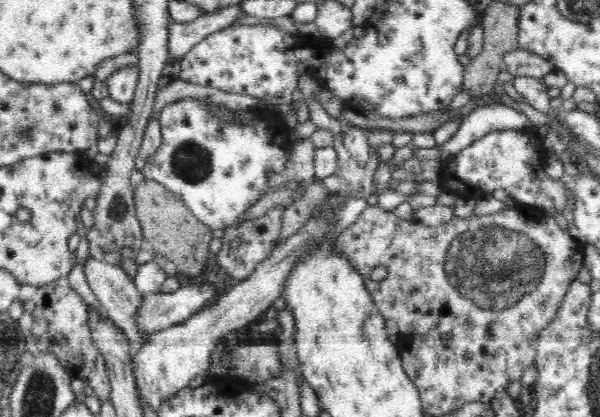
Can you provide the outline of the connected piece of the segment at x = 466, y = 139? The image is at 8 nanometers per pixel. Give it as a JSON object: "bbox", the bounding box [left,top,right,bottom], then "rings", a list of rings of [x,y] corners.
{"bbox":[436,104,532,158],"rings":[[[505,104],[484,106],[464,118],[452,138],[441,145],[436,144],[436,147],[440,151],[441,158],[446,158],[448,154],[453,156],[464,150],[485,134],[502,129],[532,131],[532,124],[526,114],[520,110],[514,110],[510,106],[505,106]]]}

